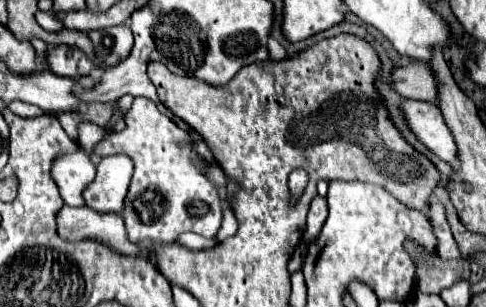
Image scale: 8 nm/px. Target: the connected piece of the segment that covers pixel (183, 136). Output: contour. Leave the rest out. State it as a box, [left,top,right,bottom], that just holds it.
[95,98,223,244]

